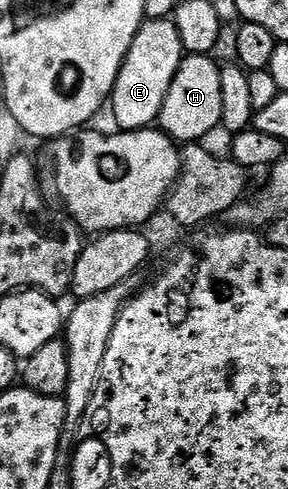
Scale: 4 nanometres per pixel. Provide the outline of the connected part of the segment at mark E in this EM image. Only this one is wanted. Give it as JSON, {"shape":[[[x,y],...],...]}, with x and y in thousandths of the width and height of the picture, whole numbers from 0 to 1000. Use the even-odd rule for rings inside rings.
{"shape":[[[500,39],[476,61],[476,78],[462,78],[462,94],[448,94],[448,110],[434,110],[434,127],[385,186],[378,229],[385,221],[410,268],[472,270],[528,260],[549,247],[559,217],[573,217],[573,192],[587,192],[587,176],[601,176],[601,160],[615,160],[639,112],[628,70],[615,70],[604,39]]]}

